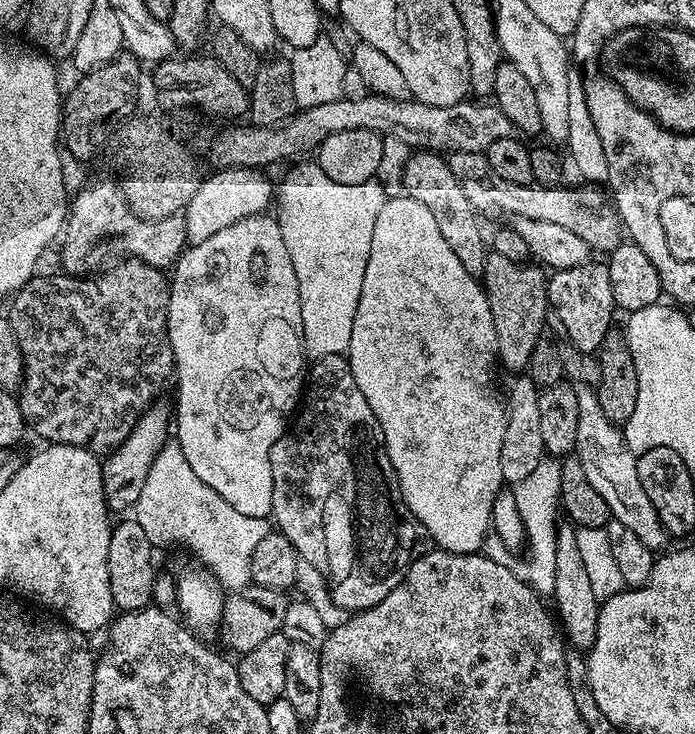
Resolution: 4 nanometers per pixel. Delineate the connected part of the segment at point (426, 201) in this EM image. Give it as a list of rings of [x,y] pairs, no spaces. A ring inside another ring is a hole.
[[[413,151],[405,166],[404,191],[418,202],[422,202],[426,210],[430,210],[438,231],[442,233],[442,238],[446,238],[450,250],[458,254],[458,262],[462,262],[466,274],[477,278],[483,277],[486,258],[490,251],[486,243],[486,232],[484,236],[483,230],[480,229],[481,217],[476,209],[470,206],[462,186],[456,183],[447,159],[439,152]]]

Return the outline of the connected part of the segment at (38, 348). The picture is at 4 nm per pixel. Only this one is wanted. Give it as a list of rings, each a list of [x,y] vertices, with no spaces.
[[[133,258],[121,259],[117,268],[104,272],[101,276],[92,276],[89,280],[75,280],[75,275],[64,274],[57,280],[51,280],[48,276],[37,274],[26,281],[20,289],[11,297],[12,309],[6,312],[6,317],[12,324],[14,334],[18,334],[18,346],[22,350],[22,362],[24,363],[24,380],[18,389],[20,409],[24,415],[24,423],[29,429],[32,428],[46,440],[49,445],[65,444],[70,447],[85,448],[86,451],[95,454],[107,454],[112,452],[134,430],[138,418],[157,399],[160,387],[164,379],[171,377],[174,372],[174,361],[172,359],[172,345],[168,342],[168,294],[170,291],[170,280],[161,269],[148,265],[144,261]]]

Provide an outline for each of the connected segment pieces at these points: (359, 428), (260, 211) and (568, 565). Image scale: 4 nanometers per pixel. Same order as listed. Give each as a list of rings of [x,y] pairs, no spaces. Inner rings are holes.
[[[322,356],[313,364],[316,365],[313,368],[311,365],[307,369],[306,387],[302,392],[302,403],[299,405],[290,427],[280,435],[278,442],[274,442],[274,446],[270,450],[272,493],[274,494],[272,516],[275,519],[285,520],[285,522],[292,522],[295,513],[303,512],[303,515],[305,515],[304,524],[312,525],[314,522],[323,519],[323,524],[330,526],[330,529],[327,530],[329,547],[326,575],[332,594],[332,603],[347,609],[350,614],[355,614],[363,612],[365,608],[373,608],[375,604],[382,602],[382,598],[386,598],[386,594],[390,594],[390,590],[397,588],[408,572],[408,567],[412,565],[412,561],[417,560],[429,551],[430,541],[428,531],[418,522],[418,518],[414,518],[414,514],[406,506],[404,496],[400,493],[400,487],[394,474],[394,466],[390,462],[387,450],[384,449],[382,426],[378,425],[378,418],[374,418],[374,410],[370,410],[370,402],[366,402],[366,398],[362,398],[362,390],[358,388],[358,382],[354,382],[354,374],[350,370],[347,359],[344,356]]]
[[[225,168],[205,175],[200,181],[198,190],[194,190],[194,198],[182,213],[187,239],[193,245],[206,242],[218,230],[226,230],[226,226],[234,226],[234,222],[242,222],[242,218],[263,216],[274,204],[274,184],[264,177],[263,171],[255,168]]]
[[[564,522],[556,529],[556,549],[554,550],[554,590],[551,599],[556,599],[555,615],[558,617],[562,636],[573,649],[591,650],[598,634],[598,614],[601,601],[594,596],[589,575],[578,550],[577,527],[571,522]]]

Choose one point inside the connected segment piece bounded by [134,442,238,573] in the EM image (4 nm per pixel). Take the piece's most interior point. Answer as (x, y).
(175, 506)

